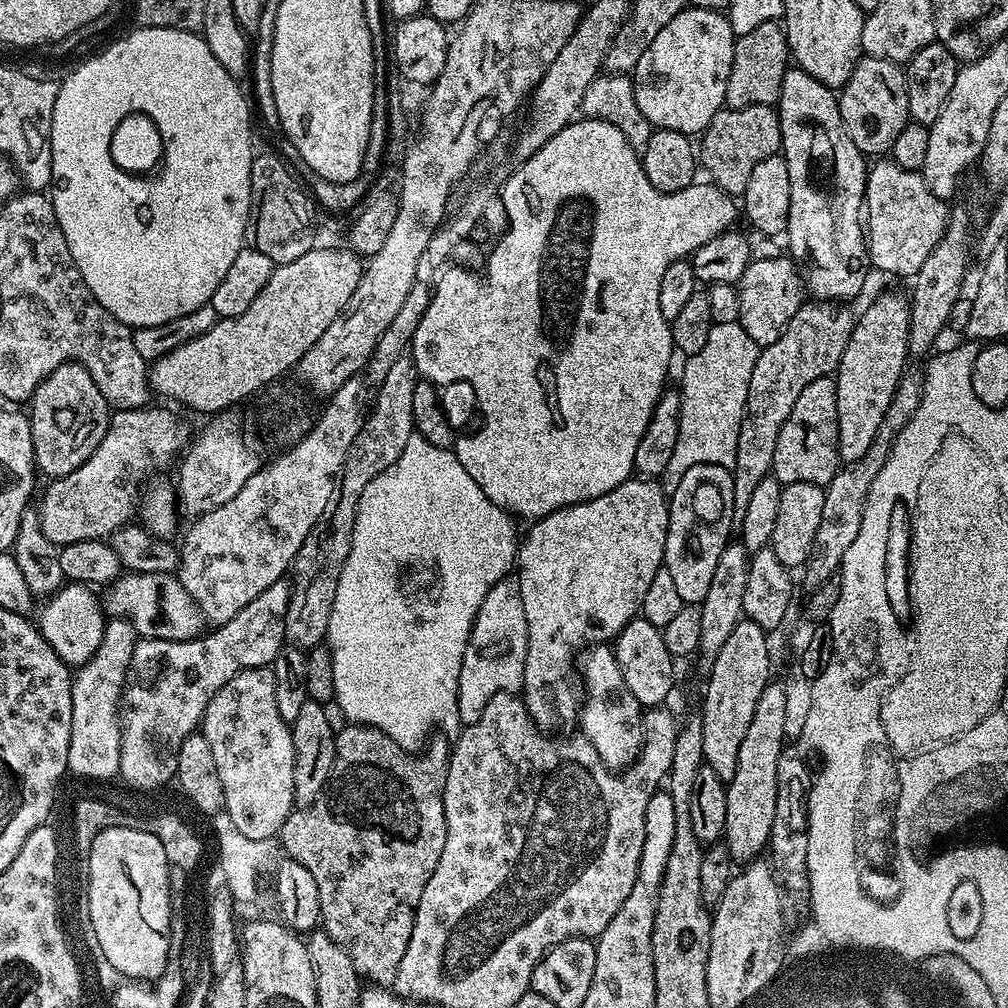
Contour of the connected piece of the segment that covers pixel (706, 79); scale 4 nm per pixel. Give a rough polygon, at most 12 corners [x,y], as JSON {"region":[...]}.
{"region":[[683,8],[630,74],[653,129],[703,133],[736,35]]}

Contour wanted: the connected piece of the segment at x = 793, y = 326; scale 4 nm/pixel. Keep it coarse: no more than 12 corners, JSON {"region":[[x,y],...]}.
{"region":[[800,305],[759,349],[738,433],[733,525],[772,471],[798,394],[832,376],[848,306]]}

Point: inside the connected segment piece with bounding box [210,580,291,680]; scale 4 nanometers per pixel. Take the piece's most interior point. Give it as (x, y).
(251, 639)

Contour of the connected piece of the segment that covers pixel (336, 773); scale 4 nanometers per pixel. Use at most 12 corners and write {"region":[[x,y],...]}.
{"region":[[336,733],[278,837],[369,985],[446,846],[449,741]]}

